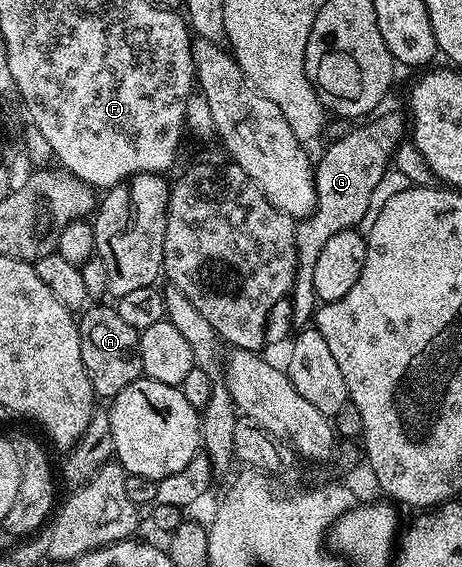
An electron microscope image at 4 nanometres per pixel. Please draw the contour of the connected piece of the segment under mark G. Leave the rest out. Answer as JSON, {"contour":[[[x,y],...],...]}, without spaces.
{"contour":[[[378,114],[376,117],[370,118],[368,121],[362,122],[360,125],[362,127],[357,127],[354,131],[349,131],[346,133],[342,139],[337,139],[333,144],[330,145],[329,148],[326,149],[325,152],[321,155],[321,160],[316,160],[315,163],[315,205],[313,206],[313,212],[308,215],[307,218],[300,220],[296,224],[297,232],[295,233],[295,249],[297,250],[297,272],[295,273],[295,277],[293,278],[293,290],[291,292],[291,314],[293,316],[294,324],[297,325],[305,325],[305,323],[314,318],[315,312],[319,306],[319,300],[317,294],[315,293],[315,285],[313,284],[313,278],[315,277],[315,261],[319,258],[319,253],[323,250],[323,245],[327,245],[328,239],[330,237],[335,237],[335,233],[343,233],[344,231],[351,231],[356,228],[357,223],[363,217],[363,213],[367,213],[367,209],[369,208],[369,198],[371,197],[371,193],[375,189],[375,185],[379,185],[379,181],[384,177],[386,171],[390,170],[391,160],[394,158],[394,152],[397,147],[400,146],[403,140],[407,135],[407,119],[404,114],[401,115],[381,115]]]}

